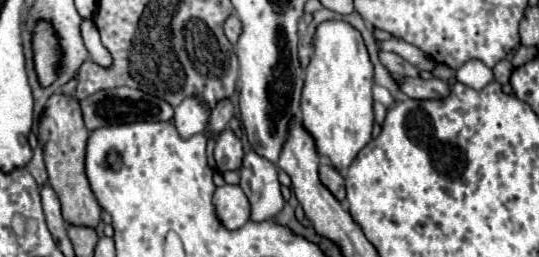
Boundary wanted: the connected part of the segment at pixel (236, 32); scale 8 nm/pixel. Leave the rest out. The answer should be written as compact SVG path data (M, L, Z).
M229 16L229 20L225 22L225 34L227 34L229 42L235 44L235 42L239 40L241 32L243 32L243 28L241 28L241 20L239 20L237 16Z

